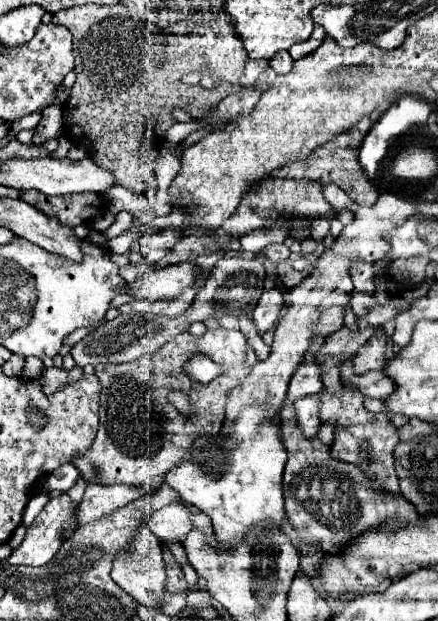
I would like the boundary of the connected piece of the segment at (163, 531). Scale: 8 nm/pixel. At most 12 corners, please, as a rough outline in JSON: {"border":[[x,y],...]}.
{"border":[[182,502],[160,508],[150,528],[162,542],[184,542],[192,528],[214,544],[210,518]]}

